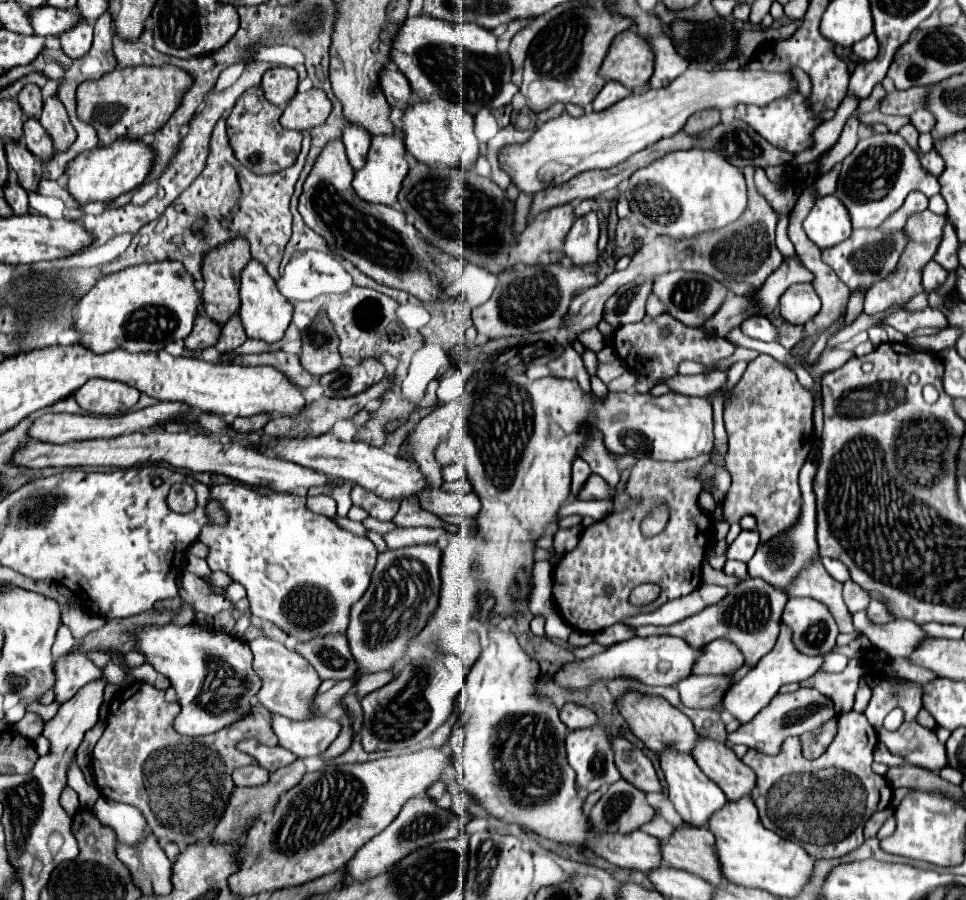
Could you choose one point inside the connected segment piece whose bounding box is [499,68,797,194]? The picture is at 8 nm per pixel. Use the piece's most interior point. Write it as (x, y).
(563, 147)

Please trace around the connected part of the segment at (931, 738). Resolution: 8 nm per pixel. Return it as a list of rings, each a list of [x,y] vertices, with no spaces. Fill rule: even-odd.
[[[905,722],[899,730],[879,730],[879,740],[889,748],[891,754],[903,756],[909,764],[939,772],[947,766],[945,744],[941,744],[933,730],[919,726],[917,722]]]

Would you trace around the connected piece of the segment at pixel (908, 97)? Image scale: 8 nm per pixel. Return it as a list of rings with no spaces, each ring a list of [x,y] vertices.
[[[883,80],[883,88],[887,90],[883,102],[881,102],[881,112],[883,114],[897,114],[897,116],[911,116],[911,112],[923,108],[927,96],[927,88],[909,88],[905,92],[899,92],[893,88],[891,80]]]

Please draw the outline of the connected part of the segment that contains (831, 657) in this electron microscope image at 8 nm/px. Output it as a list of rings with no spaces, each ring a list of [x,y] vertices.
[[[827,654],[823,658],[823,664],[821,664],[819,672],[839,672],[839,670],[843,670],[847,666],[847,662],[849,660],[843,654]]]

